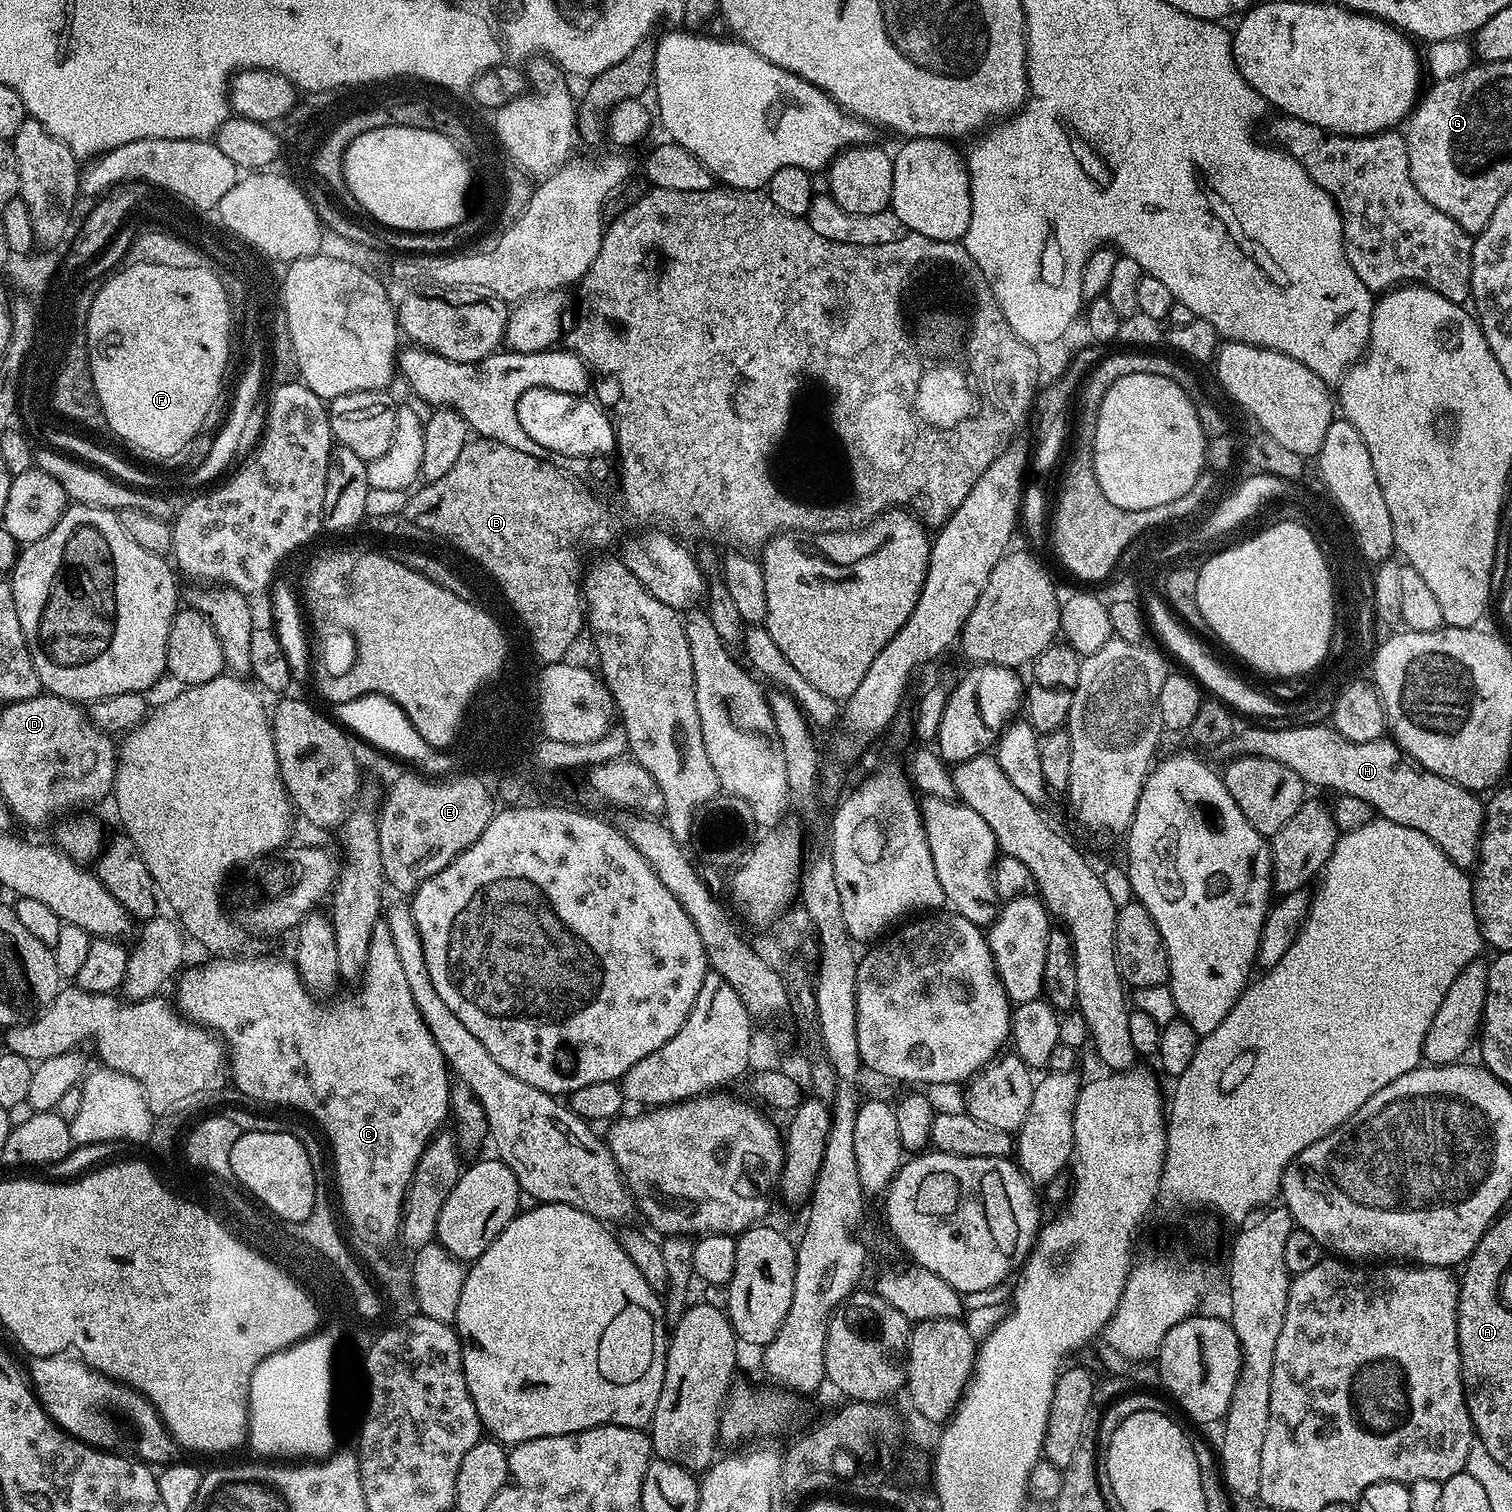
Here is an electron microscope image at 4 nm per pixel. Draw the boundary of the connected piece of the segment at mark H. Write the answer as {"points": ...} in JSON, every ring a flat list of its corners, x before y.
{"points":[[1297,723,1297,728,1248,728,1237,735,1234,740,1236,752,1245,756,1262,756,1274,758,1282,762,1282,766,1290,766,1294,774,1304,780,1305,785,1316,788,1333,788,1333,793,1354,795,1362,798,1374,809,1377,817,1394,822,1398,826,1410,826,1426,838,1430,838,1460,868,1471,869,1477,863,1480,854,1480,835,1484,829,1485,805,1481,797,1470,788,1463,788,1453,780,1442,778,1433,772,1425,772,1419,764,1413,762,1408,753,1391,738,1381,738,1374,742,1350,742,1350,738,1342,738,1336,729,1327,723,1318,724]]}

